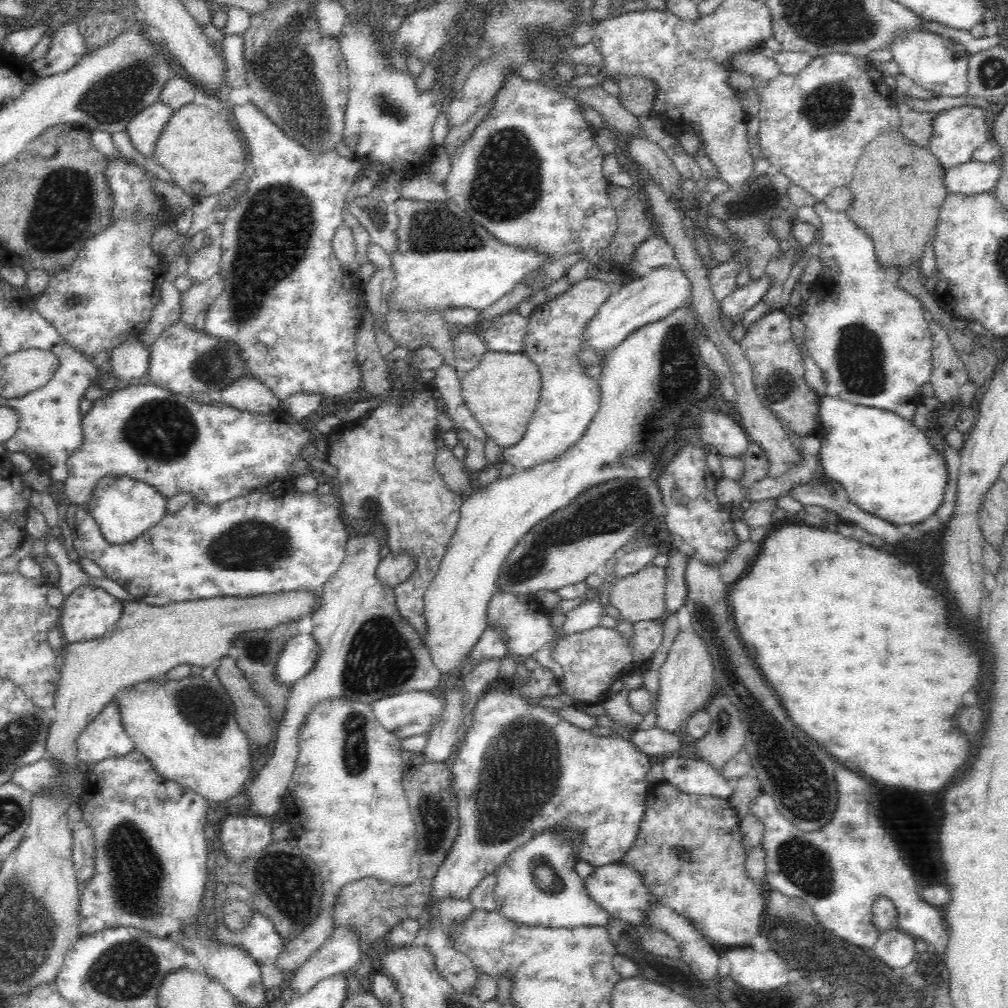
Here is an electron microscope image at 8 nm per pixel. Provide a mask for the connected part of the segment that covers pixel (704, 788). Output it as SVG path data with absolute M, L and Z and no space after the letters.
M671 756L663 762L664 780L682 792L712 795L728 799L732 796L734 780L726 779L706 760L696 757Z

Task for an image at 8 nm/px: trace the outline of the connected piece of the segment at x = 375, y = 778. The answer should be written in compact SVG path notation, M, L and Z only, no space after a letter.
M342 697L316 702L302 724L298 726L298 758L286 787L283 804L286 822L292 827L292 838L310 860L318 864L322 877L321 907L316 916L294 933L278 958L279 966L290 970L300 968L304 961L334 930L334 908L338 894L349 882L374 876L392 884L408 884L418 876L419 866L415 851L415 825L402 785L404 764L399 739L383 728L373 712L373 706L360 700Z

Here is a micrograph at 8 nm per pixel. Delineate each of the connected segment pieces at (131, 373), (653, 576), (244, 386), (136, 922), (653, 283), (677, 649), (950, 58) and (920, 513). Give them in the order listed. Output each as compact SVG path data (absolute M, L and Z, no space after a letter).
M130 335L122 344L111 352L112 368L118 375L118 380L130 382L140 379L148 373L150 366L151 346L143 342L139 336Z
M646 565L634 574L619 578L609 588L609 609L628 622L661 622L666 582L664 567Z
M242 378L224 387L221 391L221 401L232 408L241 411L268 415L278 408L280 399L274 391L260 382L258 378Z
M136 750L121 758L102 760L91 765L85 773L85 784L78 804L83 819L94 828L96 876L80 893L79 931L88 935L105 928L132 925L179 944L182 928L191 923L200 911L208 881L208 844L204 830L212 802L196 789L160 775L151 761Z
M680 265L659 266L644 271L642 278L636 278L620 289L614 290L610 299L598 310L597 316L590 320L586 328L587 347L603 353L610 352L640 327L657 323L676 308L682 307L692 297L693 289L689 272Z
M694 625L678 632L670 646L666 661L658 670L660 679L656 726L669 732L683 733L684 723L692 713L703 710L714 688L714 665L706 641Z
M912 27L896 29L892 33L888 49L892 52L893 61L900 72L934 97L967 95L970 86L968 64L971 54L962 42L946 38L938 32L928 32L923 27Z
M830 395L821 397L820 408L821 420L815 430L821 440L819 468L829 482L837 481L843 486L843 496L847 500L897 525L922 524L936 514L944 500L948 468L940 450L928 441L925 430L914 426L911 419L902 418L894 411L852 404Z

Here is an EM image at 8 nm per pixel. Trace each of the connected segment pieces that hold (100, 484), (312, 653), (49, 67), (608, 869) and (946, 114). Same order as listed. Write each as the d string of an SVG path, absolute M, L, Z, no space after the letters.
M108 473L96 479L93 485L91 496L87 500L87 509L98 523L102 535L112 543L125 543L140 536L158 524L166 514L166 502L169 498L145 480L120 473Z
M296 633L287 640L278 658L278 680L282 683L294 684L304 678L316 666L320 654L322 654L322 647L312 633Z
M76 22L61 23L52 33L50 48L42 58L28 67L35 77L45 77L70 70L88 53L86 37L78 30Z
M610 863L594 869L585 879L586 891L606 910L610 918L624 921L626 924L641 929L648 920L650 908L659 904L658 895L650 891L642 871L633 865Z
M962 105L936 112L938 118L934 120L934 136L928 145L942 165L950 168L972 159L974 150L990 137L990 123L986 121L987 111L988 108Z

